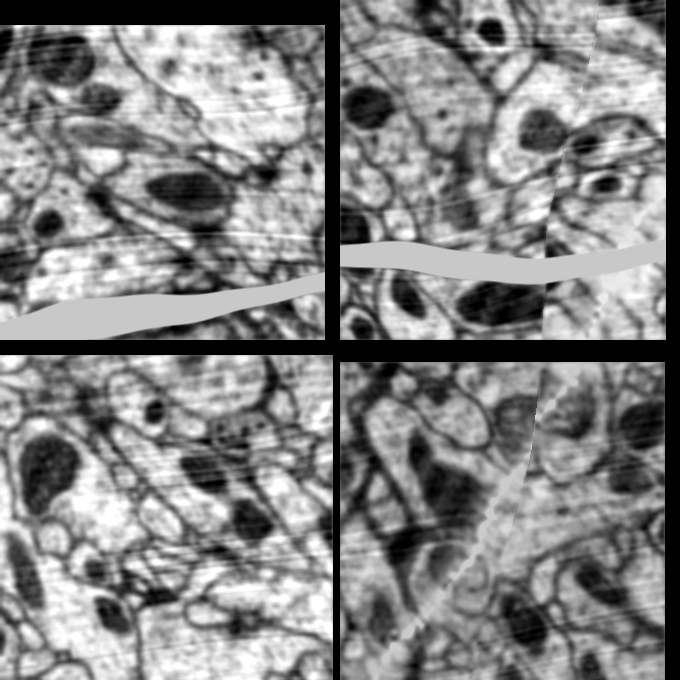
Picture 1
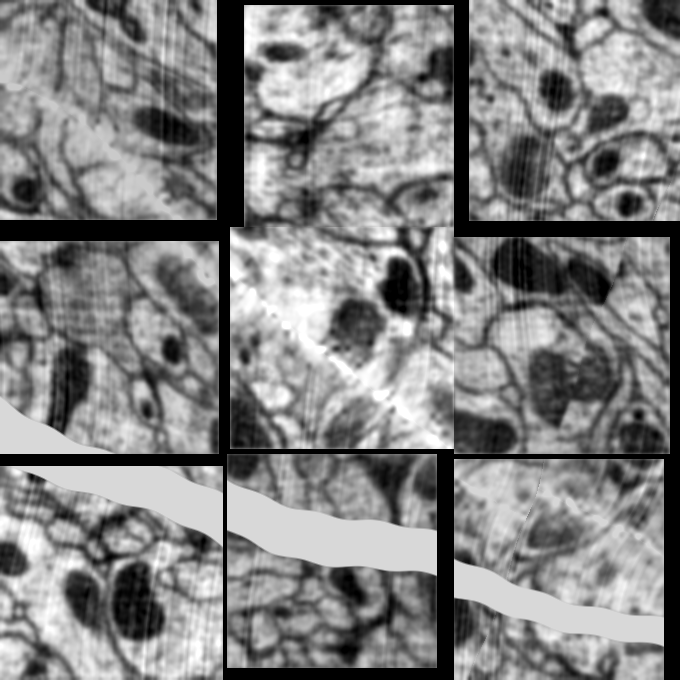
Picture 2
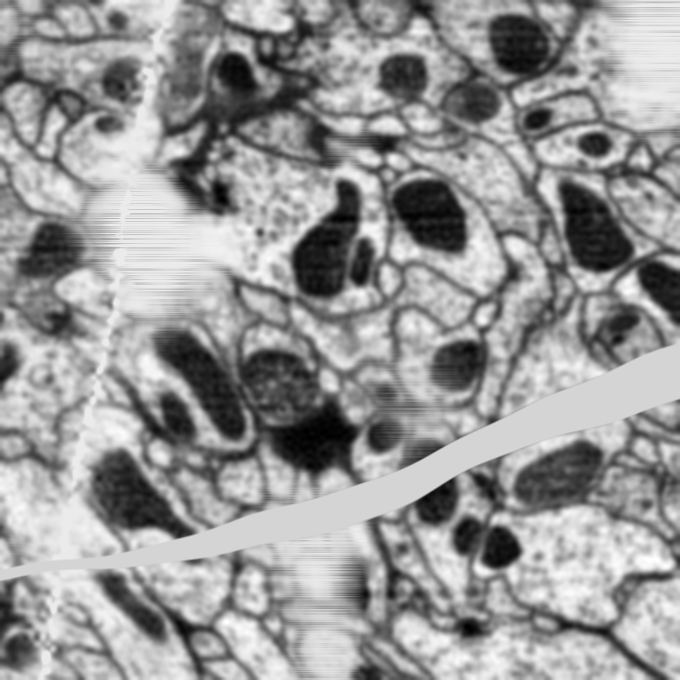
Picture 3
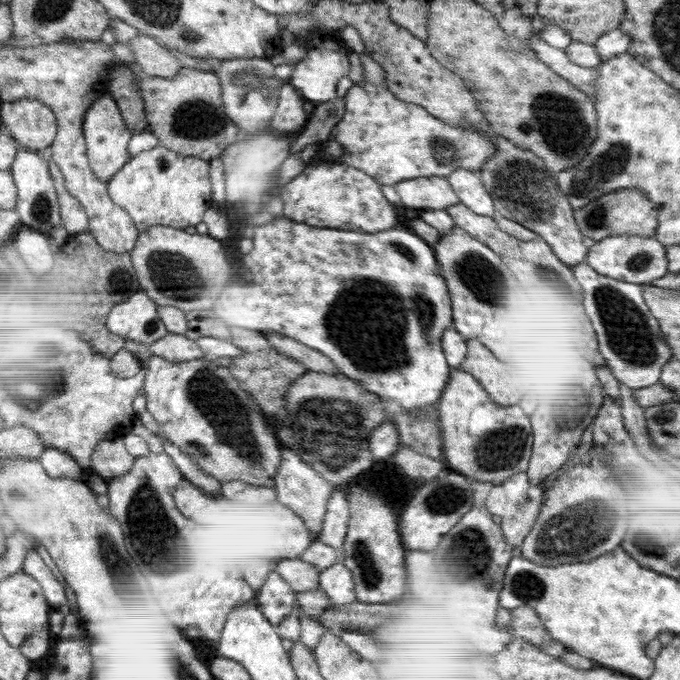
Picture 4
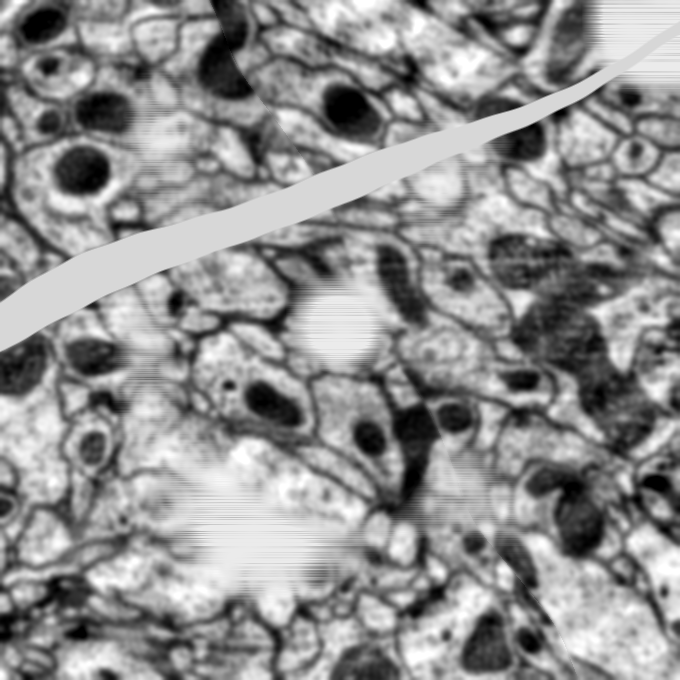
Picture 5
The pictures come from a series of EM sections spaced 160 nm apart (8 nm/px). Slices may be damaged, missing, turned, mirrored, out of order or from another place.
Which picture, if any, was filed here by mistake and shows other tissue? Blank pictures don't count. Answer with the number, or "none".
none

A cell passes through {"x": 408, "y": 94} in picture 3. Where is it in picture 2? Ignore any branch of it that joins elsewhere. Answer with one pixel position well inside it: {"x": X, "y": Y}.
{"x": 379, "y": 140}

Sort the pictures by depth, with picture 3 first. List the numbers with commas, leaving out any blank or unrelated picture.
3, 4, 2, 1, 5

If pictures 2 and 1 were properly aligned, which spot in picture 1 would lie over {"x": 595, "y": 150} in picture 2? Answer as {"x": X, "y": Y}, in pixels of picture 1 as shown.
{"x": 548, "y": 177}

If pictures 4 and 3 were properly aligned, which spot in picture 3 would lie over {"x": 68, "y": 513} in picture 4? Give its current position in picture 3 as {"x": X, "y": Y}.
{"x": 32, "y": 487}

